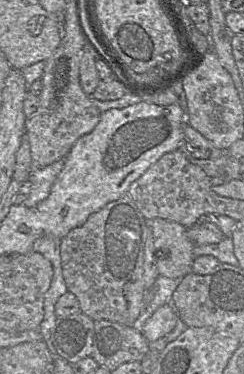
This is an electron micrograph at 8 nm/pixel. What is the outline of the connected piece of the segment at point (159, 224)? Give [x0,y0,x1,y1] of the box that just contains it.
[150,218,194,279]

